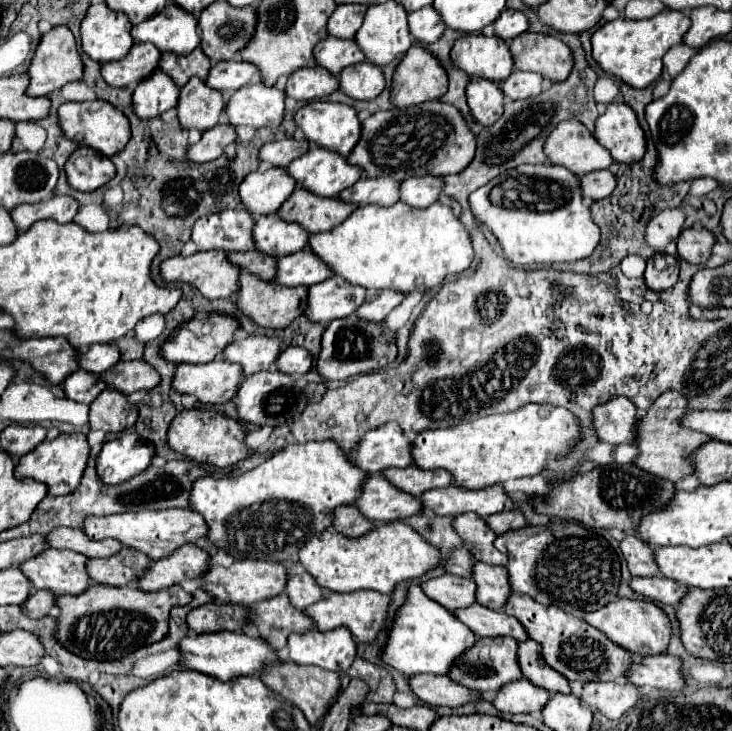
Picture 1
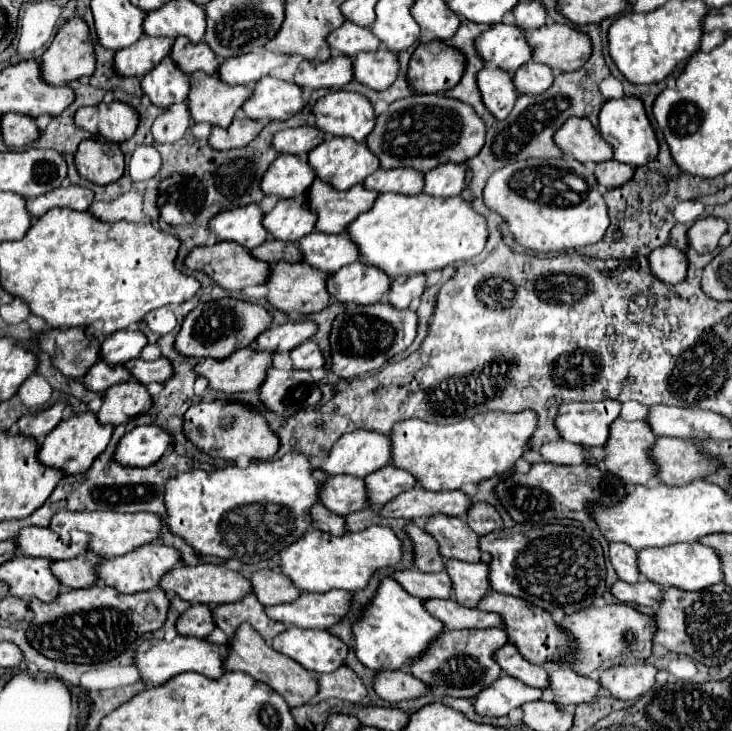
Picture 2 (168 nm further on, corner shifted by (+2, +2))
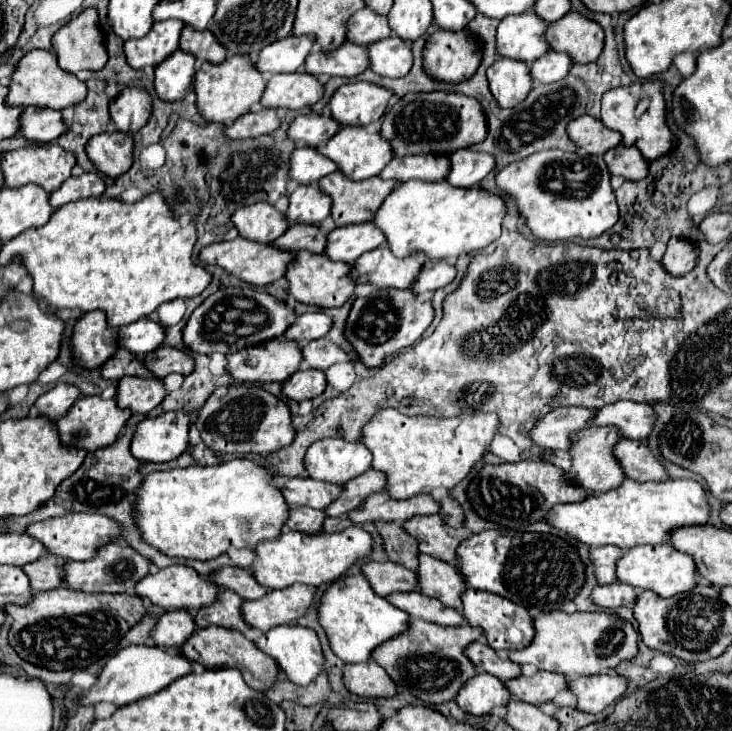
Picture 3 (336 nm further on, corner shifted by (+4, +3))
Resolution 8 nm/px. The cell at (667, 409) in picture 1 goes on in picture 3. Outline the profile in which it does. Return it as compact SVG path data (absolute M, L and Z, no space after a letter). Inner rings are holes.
M586 427L578 433L572 435L572 467L568 471L568 477L576 483L576 485L582 485L594 493L600 493L600 491L610 491L614 487L620 487L622 481L626 479L626 473L622 471L622 465L616 461L616 455L614 455L614 447L616 443L622 439L622 435L618 435L618 429L616 427Z

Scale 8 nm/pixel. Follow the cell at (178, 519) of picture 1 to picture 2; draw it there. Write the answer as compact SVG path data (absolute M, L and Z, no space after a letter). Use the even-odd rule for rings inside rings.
M58 512L52 516L50 526L52 532L60 536L68 536L70 530L82 530L90 536L88 550L102 558L122 556L132 552L132 548L140 544L154 542L160 536L162 520L158 516L152 516L150 512L136 512L136 514L120 514L120 512Z

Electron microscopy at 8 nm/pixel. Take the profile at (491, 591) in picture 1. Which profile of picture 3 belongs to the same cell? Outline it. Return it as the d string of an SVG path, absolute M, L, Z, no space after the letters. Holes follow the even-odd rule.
M420 553L418 567L418 587L424 595L442 601L446 607L462 609L462 591L468 587L462 583L462 575L458 575L458 567L434 559L430 555Z

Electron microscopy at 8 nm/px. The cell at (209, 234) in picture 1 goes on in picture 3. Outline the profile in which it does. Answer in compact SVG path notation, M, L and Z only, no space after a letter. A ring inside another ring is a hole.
M270 203L240 207L238 211L234 211L230 221L242 237L258 243L272 243L288 229L284 215L276 211Z

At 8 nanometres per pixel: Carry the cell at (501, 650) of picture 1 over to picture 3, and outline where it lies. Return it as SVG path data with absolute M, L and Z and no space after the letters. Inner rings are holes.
M412 619L410 629L374 649L374 661L386 669L386 673L396 681L398 687L408 687L412 693L424 703L444 703L452 701L454 695L462 689L466 679L476 675L474 663L466 659L464 647L478 641L482 637L480 627L458 625L458 627L442 627L422 619Z

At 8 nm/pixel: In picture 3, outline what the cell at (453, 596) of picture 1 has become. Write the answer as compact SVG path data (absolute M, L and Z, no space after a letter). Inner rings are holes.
M370 561L370 563L362 565L362 573L368 577L374 591L378 591L378 595L382 595L382 597L388 597L392 593L418 591L416 571L406 569L392 561L386 561L386 563Z

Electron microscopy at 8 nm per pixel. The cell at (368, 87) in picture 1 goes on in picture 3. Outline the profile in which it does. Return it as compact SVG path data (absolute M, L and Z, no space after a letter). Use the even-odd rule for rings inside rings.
M398 37L382 39L368 47L370 69L380 77L404 77L412 67L412 51Z

